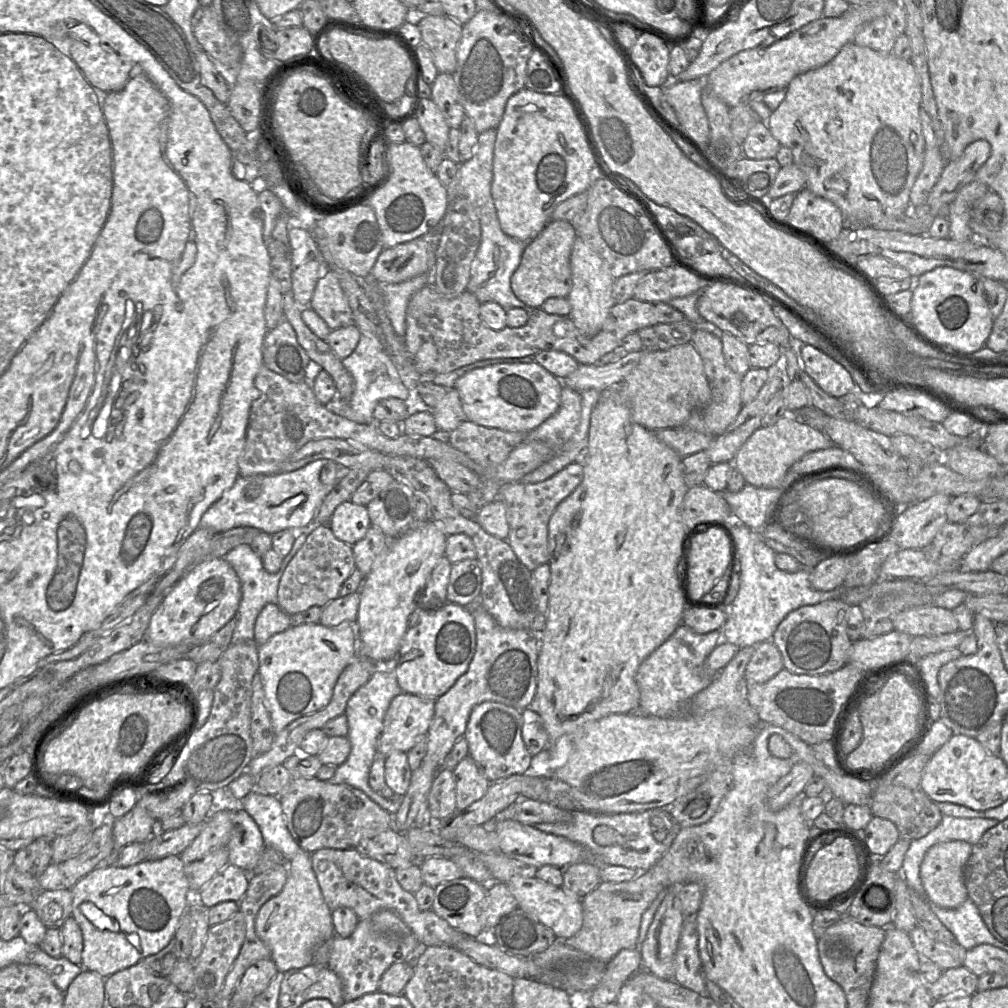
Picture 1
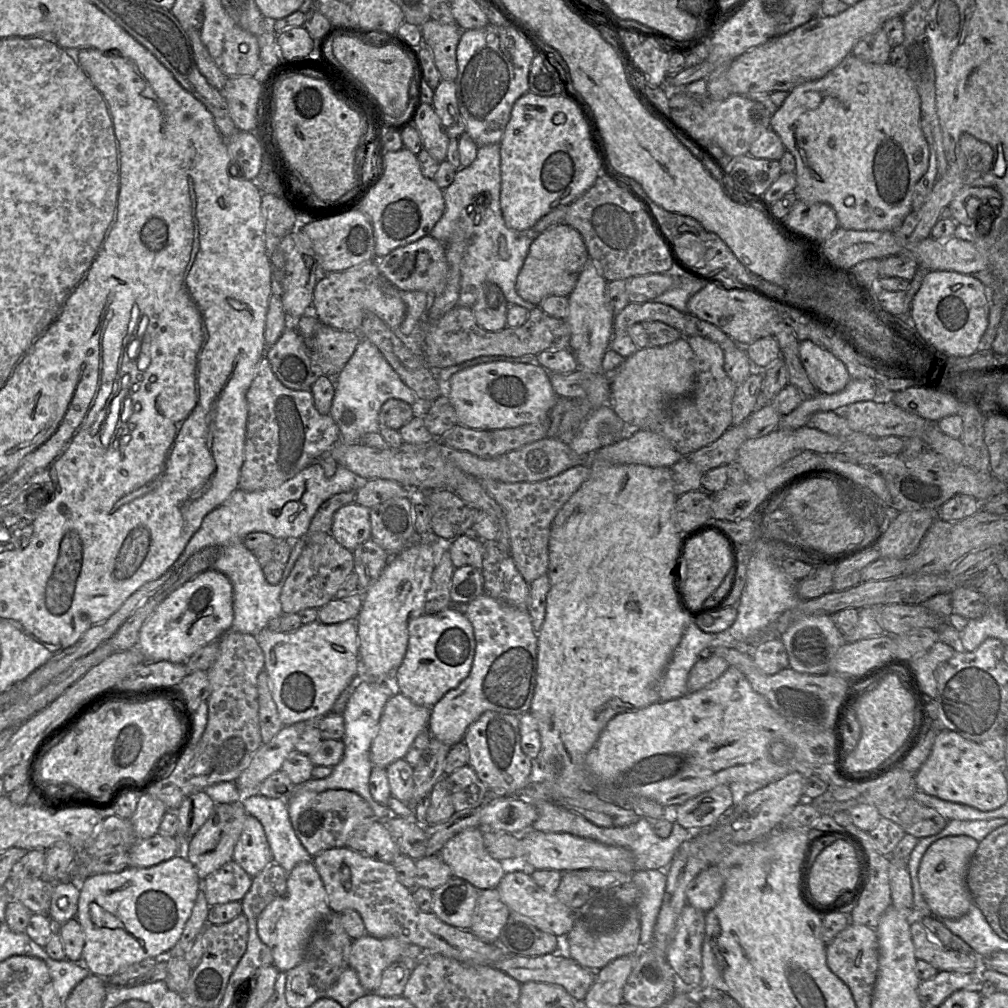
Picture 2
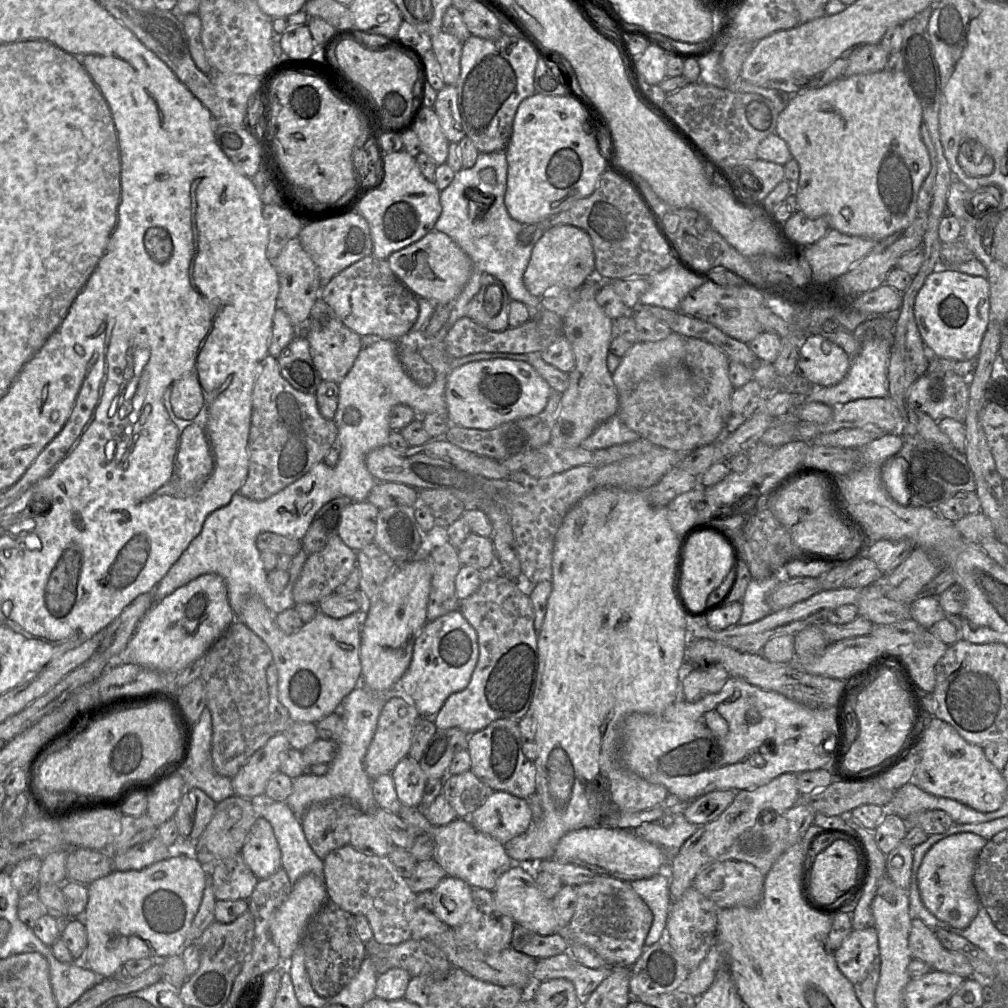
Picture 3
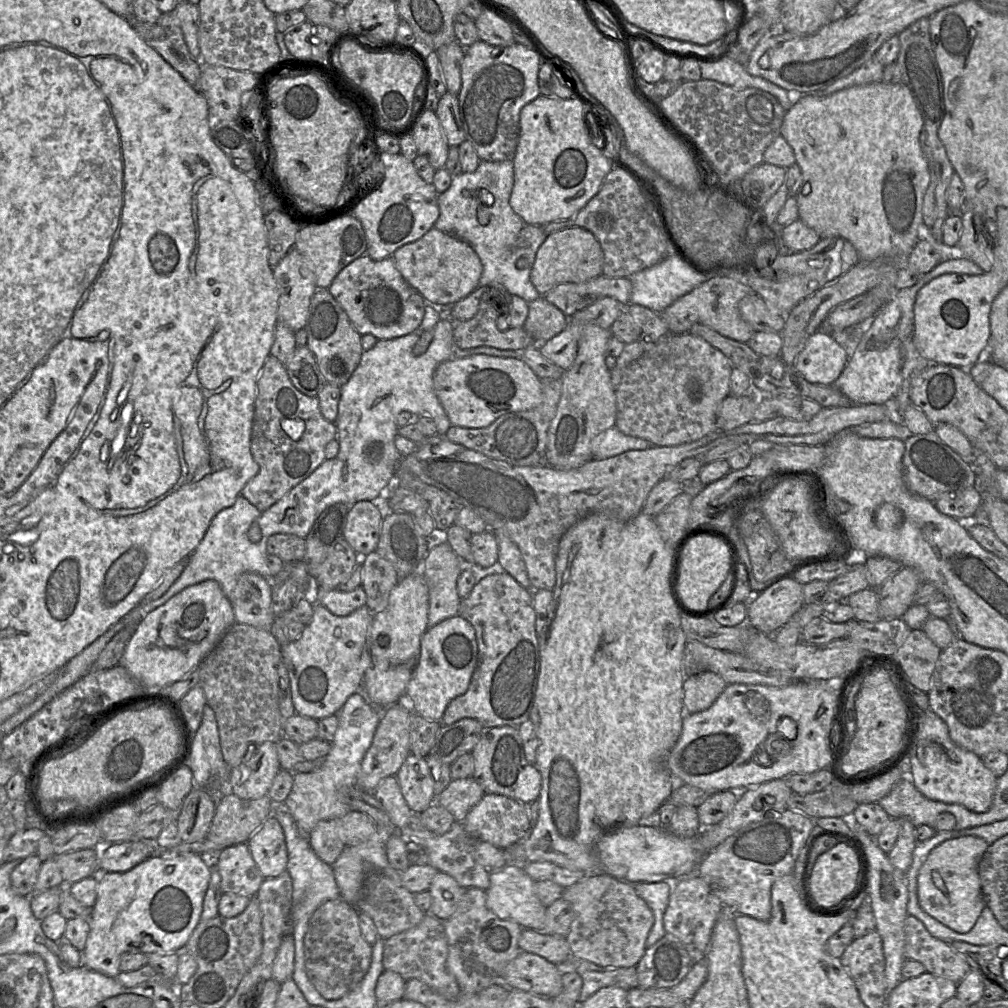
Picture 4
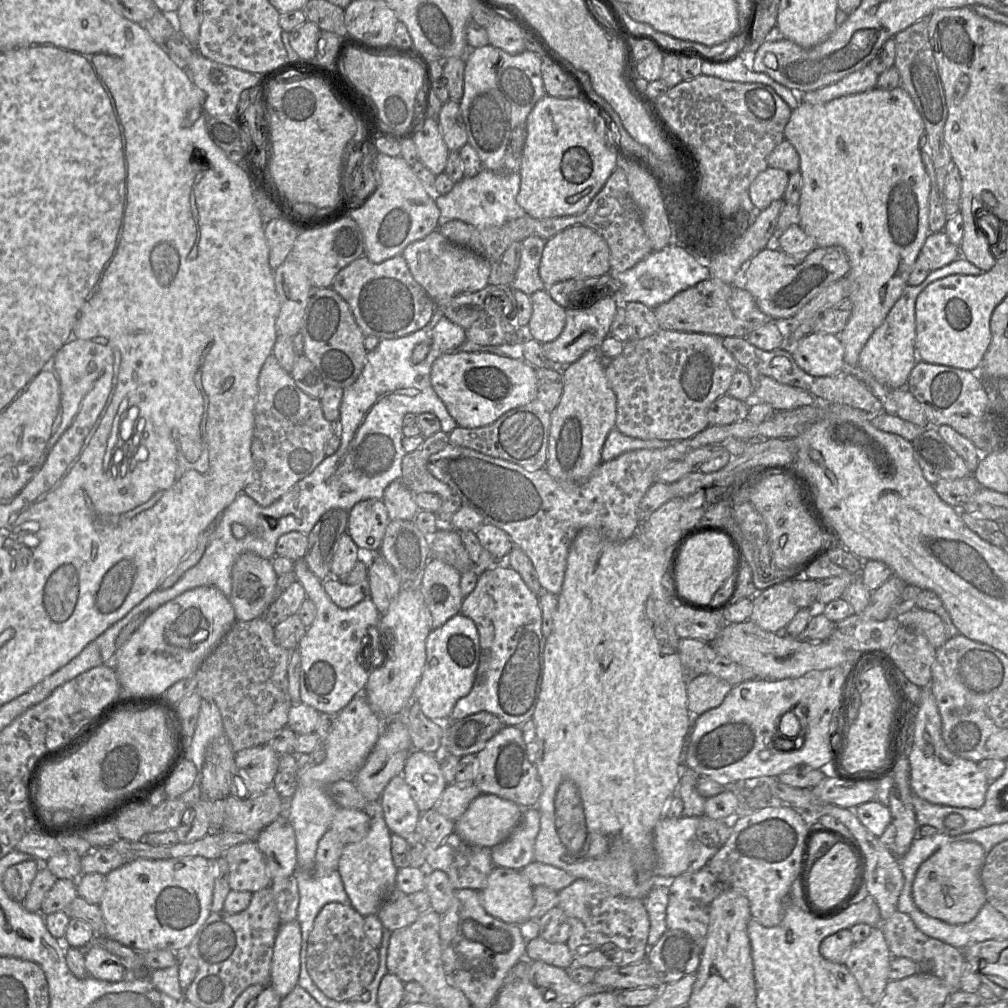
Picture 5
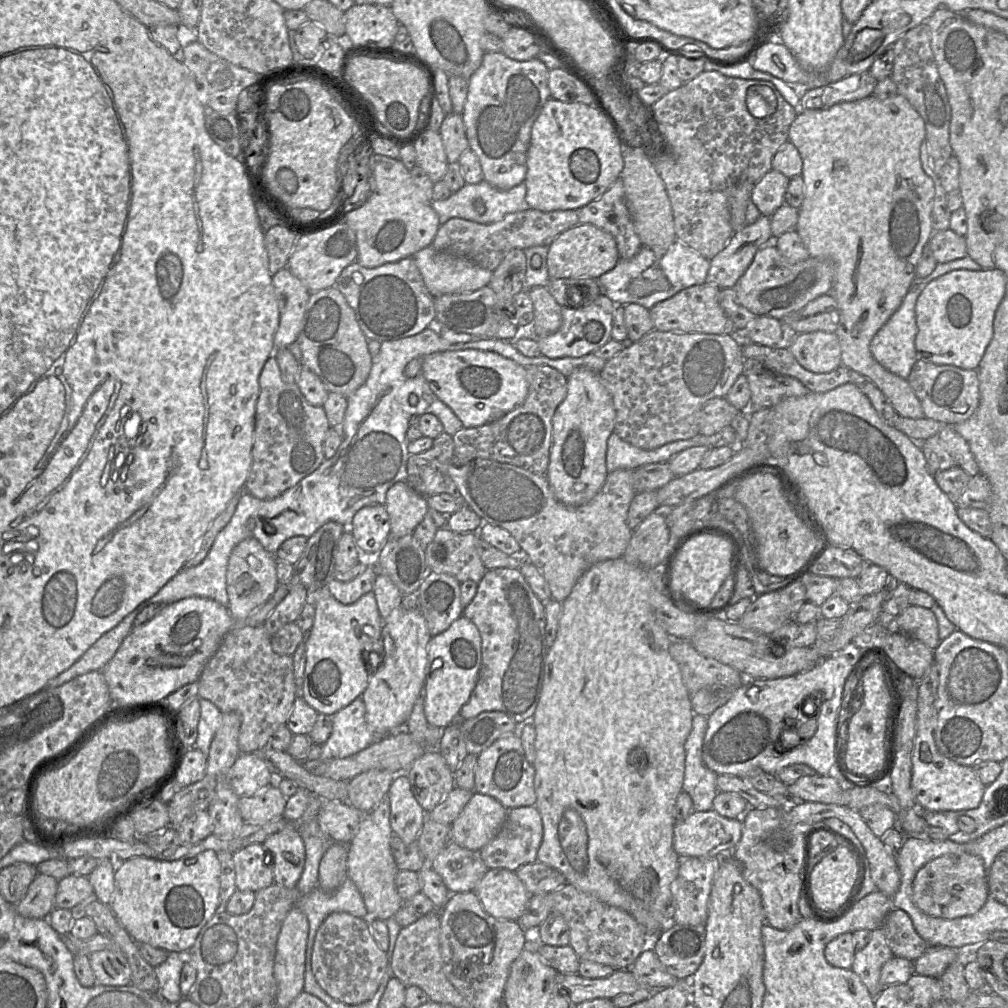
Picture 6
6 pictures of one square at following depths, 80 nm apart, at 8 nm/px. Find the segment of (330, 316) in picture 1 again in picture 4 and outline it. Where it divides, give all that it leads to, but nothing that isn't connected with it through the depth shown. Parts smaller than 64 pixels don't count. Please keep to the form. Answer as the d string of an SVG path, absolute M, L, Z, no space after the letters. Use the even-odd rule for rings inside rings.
M365 254L355 259L338 273L328 291L361 336L371 334L378 340L415 332L423 320L427 305L423 296L404 279L391 257L375 261Z

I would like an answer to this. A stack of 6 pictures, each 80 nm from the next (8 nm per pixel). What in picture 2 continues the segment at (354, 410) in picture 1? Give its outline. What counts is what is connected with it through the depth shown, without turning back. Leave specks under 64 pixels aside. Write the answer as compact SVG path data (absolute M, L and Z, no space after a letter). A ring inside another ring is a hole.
M363 338L352 357L342 371L334 378L335 394L330 409L330 415L339 427L340 441L345 444L360 443L361 438L371 432L380 432L379 413L382 405L389 399L400 399L410 405L421 403L418 395L408 387L387 362L378 347L370 340Z

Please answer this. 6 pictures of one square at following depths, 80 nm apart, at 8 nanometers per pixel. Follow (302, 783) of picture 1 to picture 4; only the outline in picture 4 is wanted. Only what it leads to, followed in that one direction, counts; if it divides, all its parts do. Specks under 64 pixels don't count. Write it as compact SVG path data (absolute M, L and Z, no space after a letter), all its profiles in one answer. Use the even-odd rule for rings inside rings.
M341 818L320 821L310 832L309 843L322 861L334 864L347 846L343 841Z

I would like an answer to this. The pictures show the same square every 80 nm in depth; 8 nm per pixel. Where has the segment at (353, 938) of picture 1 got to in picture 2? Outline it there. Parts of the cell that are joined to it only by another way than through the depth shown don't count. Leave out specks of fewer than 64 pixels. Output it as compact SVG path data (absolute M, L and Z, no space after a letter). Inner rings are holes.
M366 934L352 941L348 967L355 970L367 993L374 992L384 970L399 960L407 944L397 938L375 938Z

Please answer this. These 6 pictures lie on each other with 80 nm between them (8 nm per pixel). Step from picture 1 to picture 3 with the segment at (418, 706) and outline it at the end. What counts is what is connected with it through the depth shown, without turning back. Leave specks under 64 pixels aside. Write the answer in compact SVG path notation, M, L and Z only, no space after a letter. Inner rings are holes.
M396 694L382 707L375 735L364 759L364 768L371 780L390 774L403 758L408 756L417 720L420 718L415 705L402 694Z

